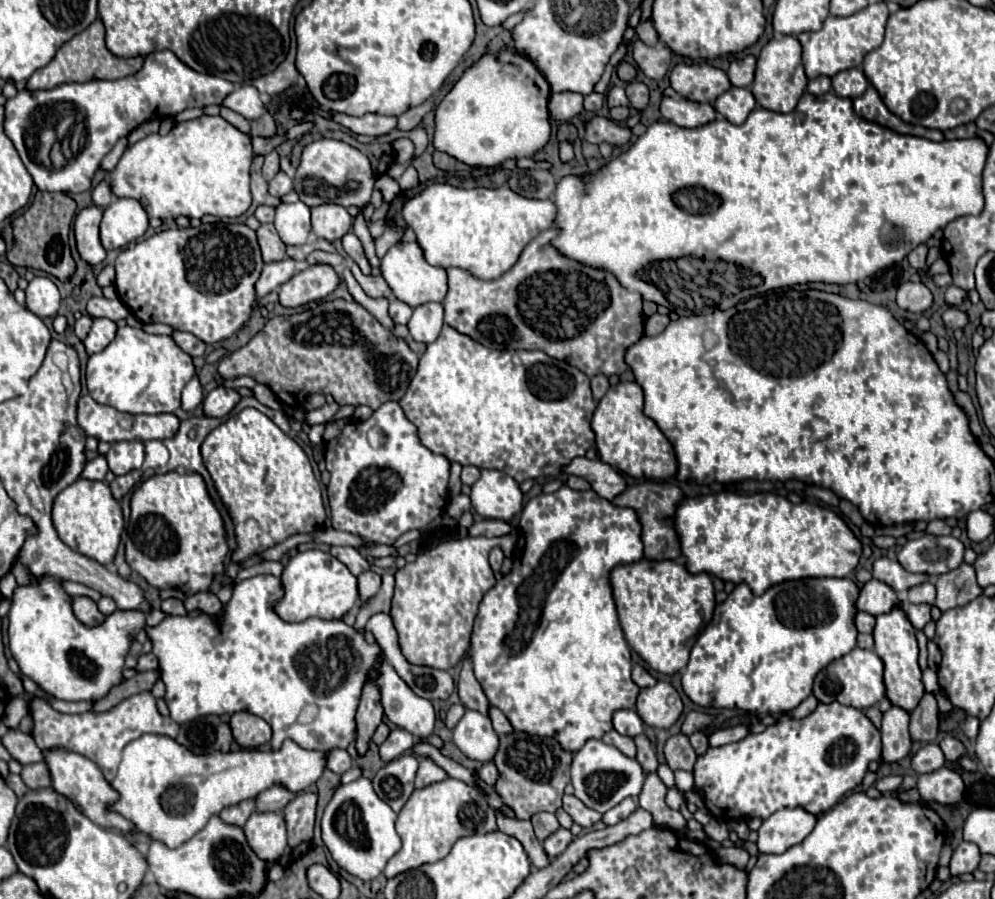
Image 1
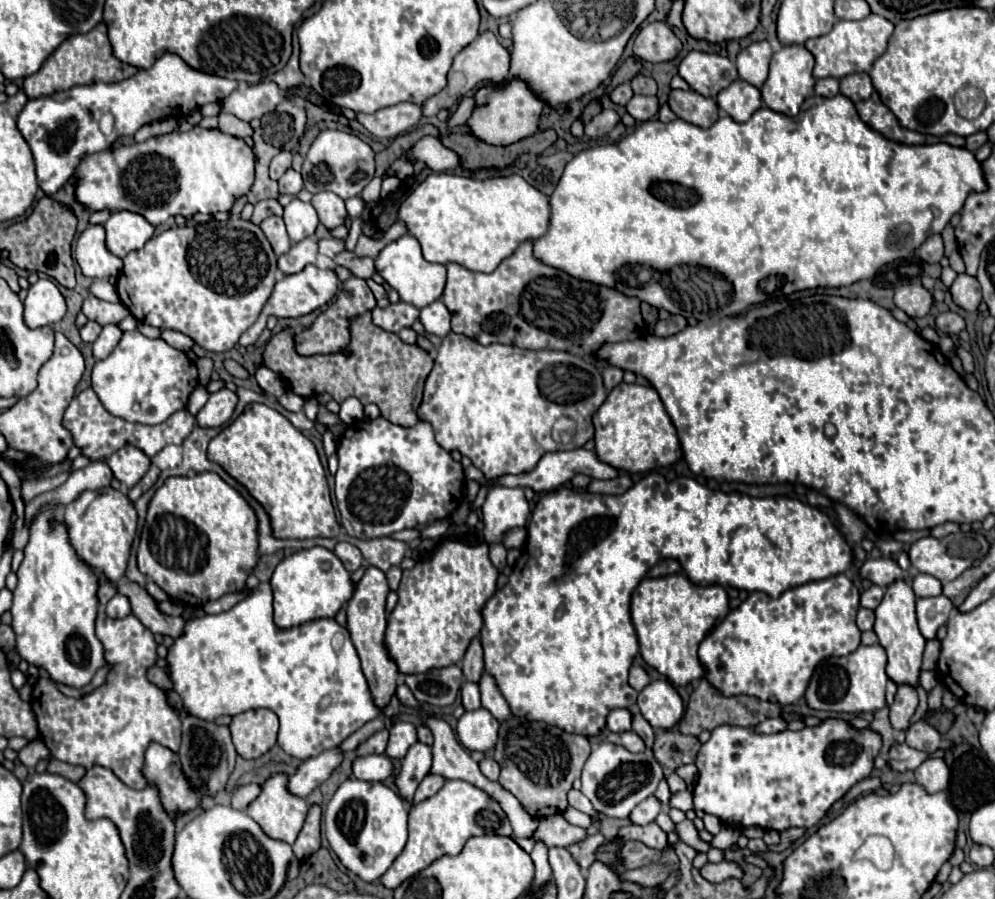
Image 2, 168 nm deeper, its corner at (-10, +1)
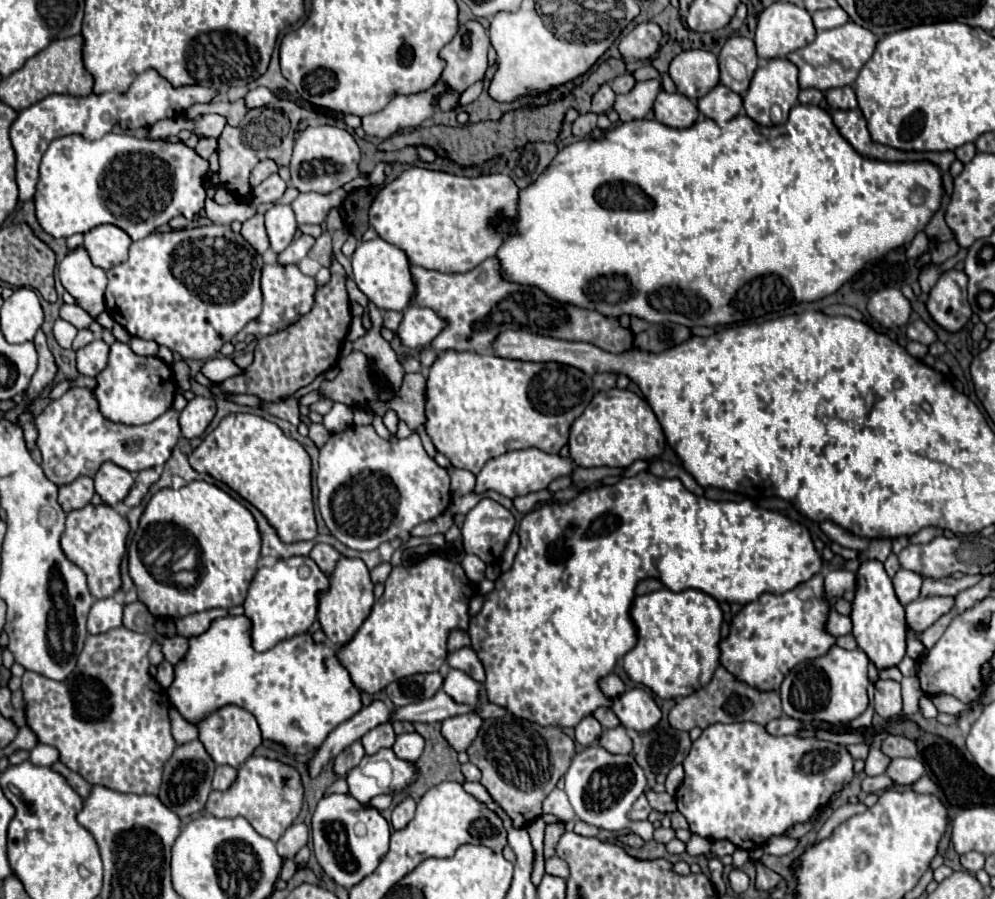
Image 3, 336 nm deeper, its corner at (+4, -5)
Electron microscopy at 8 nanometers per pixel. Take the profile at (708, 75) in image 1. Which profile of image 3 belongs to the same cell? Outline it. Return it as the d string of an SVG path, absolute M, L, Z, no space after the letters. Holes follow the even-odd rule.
M706 49L682 51L672 59L668 73L676 85L676 91L694 101L720 83L718 59Z

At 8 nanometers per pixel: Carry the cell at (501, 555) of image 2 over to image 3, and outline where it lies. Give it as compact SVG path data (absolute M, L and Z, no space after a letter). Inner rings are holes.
M464 555L464 559L462 559L460 565L462 565L466 577L468 577L472 583L478 583L478 581L484 579L484 569L486 569L486 565L484 565L484 561L478 559L476 555Z

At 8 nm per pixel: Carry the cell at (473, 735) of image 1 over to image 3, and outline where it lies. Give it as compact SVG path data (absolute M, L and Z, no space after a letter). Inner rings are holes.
M476 713L456 715L442 721L442 735L456 751L466 751L468 745L476 739L480 725L482 725L482 719Z

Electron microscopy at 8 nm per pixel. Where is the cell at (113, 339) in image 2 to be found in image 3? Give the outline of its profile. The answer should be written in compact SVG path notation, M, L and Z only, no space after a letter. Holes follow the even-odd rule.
M96 339L90 345L76 351L76 363L80 375L96 377L98 373L102 373L108 365L108 351L110 347L102 339Z

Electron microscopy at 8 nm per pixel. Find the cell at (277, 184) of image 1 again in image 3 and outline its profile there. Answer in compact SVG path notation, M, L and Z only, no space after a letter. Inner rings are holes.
M274 173L252 189L252 201L256 205L258 203L276 203L284 195L284 191L286 191L286 183L280 179L278 173Z

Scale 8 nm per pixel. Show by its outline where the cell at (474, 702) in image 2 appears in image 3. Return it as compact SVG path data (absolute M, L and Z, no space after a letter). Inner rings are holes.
M450 669L450 673L444 679L444 691L458 703L478 703L484 685L464 671Z

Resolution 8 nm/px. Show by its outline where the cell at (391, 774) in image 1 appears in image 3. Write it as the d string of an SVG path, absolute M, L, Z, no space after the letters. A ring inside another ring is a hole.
M416 731L414 733L402 733L402 735L396 735L396 743L392 749L400 759L416 761L424 749L424 739Z

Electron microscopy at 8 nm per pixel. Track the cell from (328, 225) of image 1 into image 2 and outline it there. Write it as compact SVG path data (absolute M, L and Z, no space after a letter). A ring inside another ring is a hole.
M328 191L318 193L318 195L314 195L312 205L314 205L314 209L318 211L320 223L322 223L326 229L340 227L340 225L344 225L346 219L348 219L348 211L346 211L344 199L340 199L336 193L328 193Z

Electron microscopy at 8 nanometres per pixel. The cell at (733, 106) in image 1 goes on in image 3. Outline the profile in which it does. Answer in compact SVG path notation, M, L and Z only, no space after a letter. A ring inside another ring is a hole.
M722 83L698 99L698 111L718 125L728 123L742 111L742 97Z

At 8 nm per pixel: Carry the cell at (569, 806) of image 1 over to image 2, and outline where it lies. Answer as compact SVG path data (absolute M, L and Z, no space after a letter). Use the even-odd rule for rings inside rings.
M572 789L572 791L568 793L568 803L570 803L570 807L574 807L574 809L586 813L586 815L590 815L592 819L602 819L602 815L596 813L596 809L594 809L592 803L588 801L588 797L582 795L582 793L576 791L576 789Z

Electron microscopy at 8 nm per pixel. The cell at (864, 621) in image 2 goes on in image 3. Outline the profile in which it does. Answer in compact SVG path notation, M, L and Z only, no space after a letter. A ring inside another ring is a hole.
M830 609L828 613L828 619L826 619L826 631L834 637L840 637L840 635L848 635L852 631L852 621L850 617L844 617L844 615L838 615L834 609Z

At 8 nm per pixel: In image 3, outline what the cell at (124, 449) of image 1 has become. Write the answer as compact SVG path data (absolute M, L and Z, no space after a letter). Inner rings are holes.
M104 463L94 477L96 493L110 507L124 501L124 497L130 493L132 483L134 483L134 477L126 469L114 463Z

